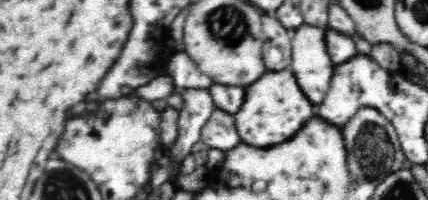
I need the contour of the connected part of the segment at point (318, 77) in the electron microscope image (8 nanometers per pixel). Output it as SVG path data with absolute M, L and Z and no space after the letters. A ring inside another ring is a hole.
M301 24L292 38L292 68L300 88L312 102L322 102L335 70L326 42L329 28Z

